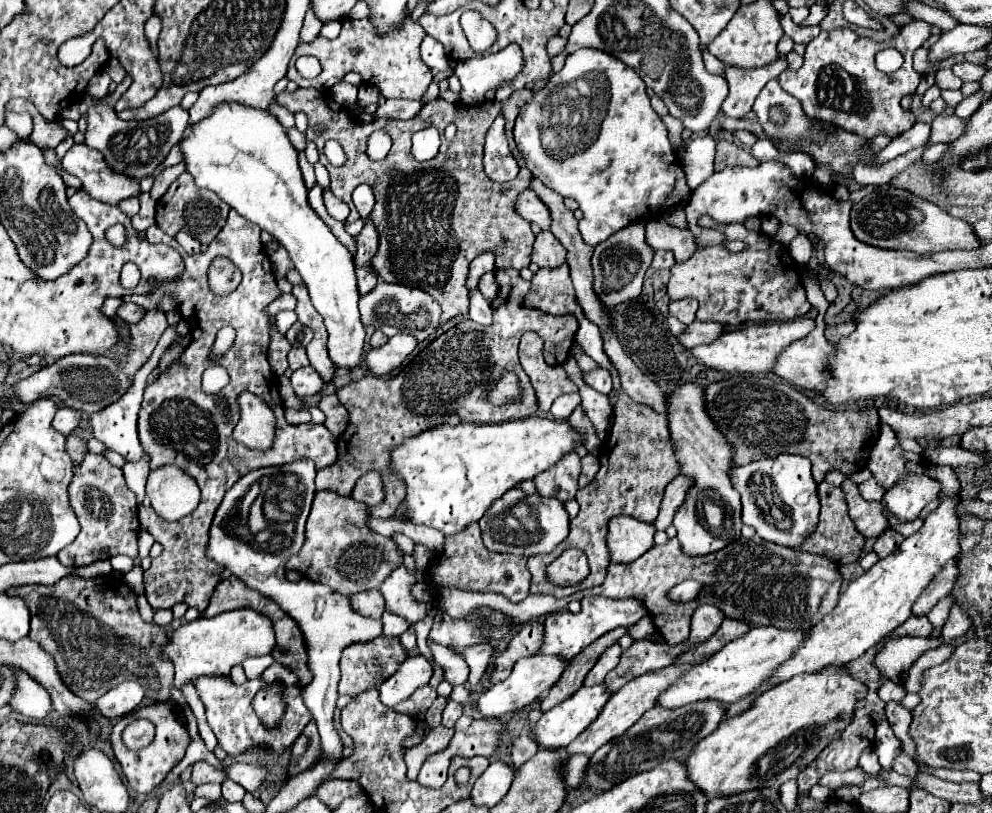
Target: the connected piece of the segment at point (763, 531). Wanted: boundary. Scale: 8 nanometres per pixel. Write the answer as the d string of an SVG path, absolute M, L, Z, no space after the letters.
M780 454L770 460L736 466L736 470L732 470L732 478L736 490L742 494L742 522L752 526L760 538L798 548L798 544L816 530L820 502L808 458Z

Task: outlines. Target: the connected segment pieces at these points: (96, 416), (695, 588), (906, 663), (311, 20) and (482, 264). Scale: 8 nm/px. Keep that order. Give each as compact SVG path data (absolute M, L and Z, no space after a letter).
M180 320L174 327L168 326L149 360L136 372L134 382L132 382L132 386L126 390L126 394L124 394L120 400L116 400L114 404L106 406L104 410L94 412L94 414L88 416L88 424L90 424L90 428L92 428L94 438L98 438L108 450L116 450L118 454L122 454L122 456L126 458L126 462L138 462L138 460L142 458L142 454L144 454L144 450L142 450L142 446L140 446L140 442L138 442L136 420L138 420L138 410L140 410L140 402L142 402L142 392L144 392L144 388L146 388L146 378L148 378L148 374L158 366L161 356L170 347L174 338L186 336L189 333L190 326L185 320Z
M684 580L680 584L676 584L674 588L670 588L668 598L672 602L688 602L688 600L696 600L698 594L702 590L702 584L696 580Z
M914 636L894 638L886 642L886 646L880 650L876 662L878 662L878 668L884 670L888 678L892 678L894 682L902 682L906 678L904 672L910 670L916 658L922 652L936 648L936 646L940 646L940 642L932 638L914 638Z
M310 6L308 12L306 12L306 18L304 18L304 26L302 26L302 30L300 30L300 40L306 40L306 42L314 40L314 38L320 34L320 28L322 28L322 22L320 22L320 18L314 14L314 8Z
M490 252L480 254L478 258L474 258L474 262L470 264L470 274L468 274L468 282L466 282L468 288L476 286L478 280L480 280L480 276L486 274L486 272L490 272L490 270L494 270L494 268L496 268L494 266L494 256Z

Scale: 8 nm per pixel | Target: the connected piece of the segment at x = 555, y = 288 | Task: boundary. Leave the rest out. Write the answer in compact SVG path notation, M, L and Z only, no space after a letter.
M568 264L556 268L540 268L532 280L532 290L526 296L526 306L538 308L546 314L574 314L578 318L578 330L598 330L578 306L574 286L570 280Z

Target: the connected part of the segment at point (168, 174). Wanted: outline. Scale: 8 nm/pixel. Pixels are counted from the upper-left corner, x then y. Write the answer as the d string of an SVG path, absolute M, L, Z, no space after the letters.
M184 162L174 164L174 166L170 166L170 168L164 168L164 170L154 178L154 186L152 186L152 190L150 190L150 196L152 196L154 200L162 198L162 194L168 190L168 186L170 186L182 172L186 172L186 164L184 164Z

